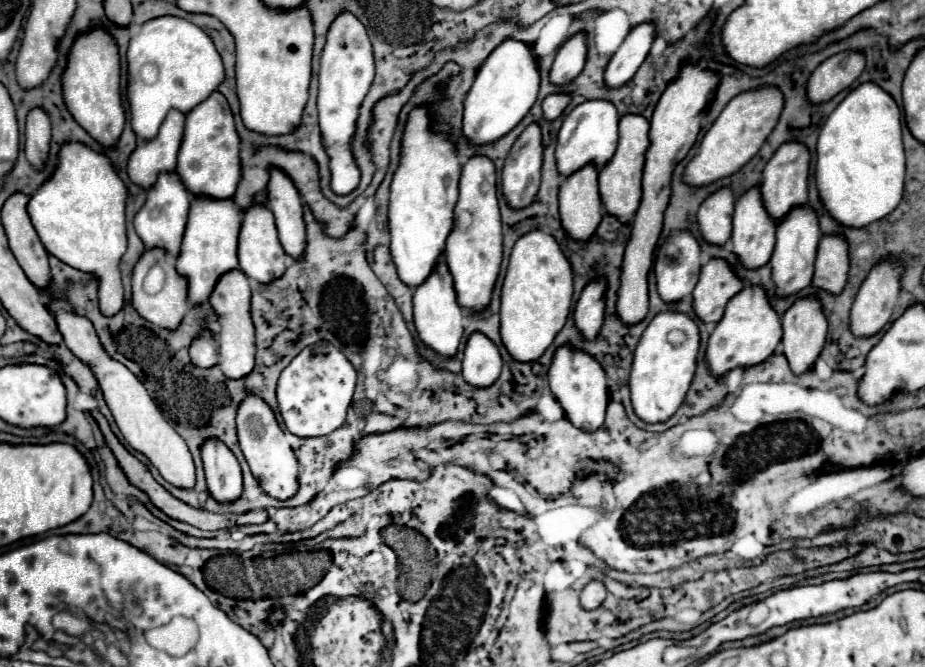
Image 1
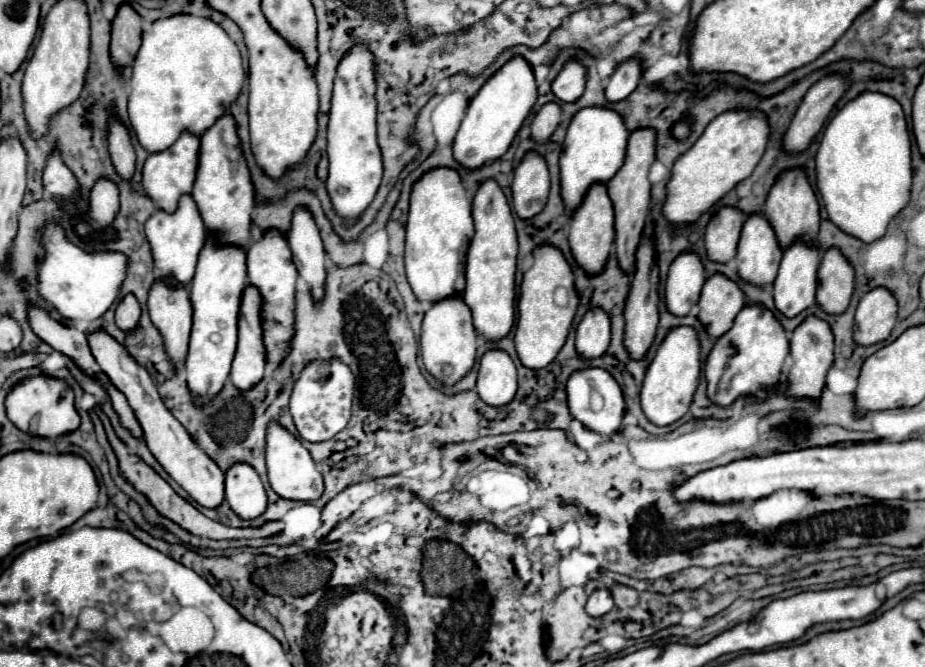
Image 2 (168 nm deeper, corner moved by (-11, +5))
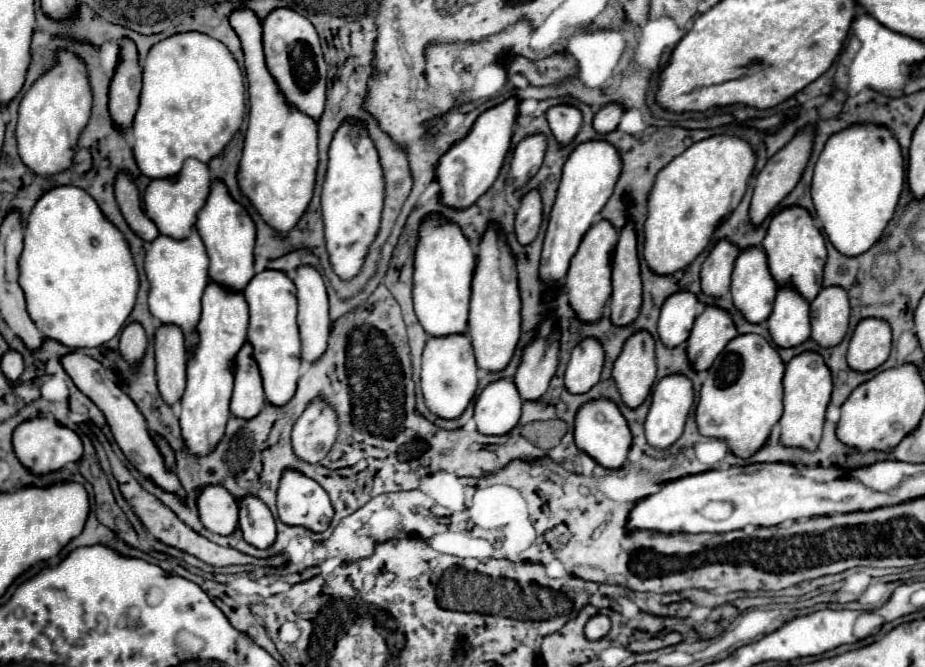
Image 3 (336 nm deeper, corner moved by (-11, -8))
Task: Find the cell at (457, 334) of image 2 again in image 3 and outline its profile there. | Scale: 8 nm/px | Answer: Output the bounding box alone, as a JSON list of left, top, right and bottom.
[421,334,477,418]

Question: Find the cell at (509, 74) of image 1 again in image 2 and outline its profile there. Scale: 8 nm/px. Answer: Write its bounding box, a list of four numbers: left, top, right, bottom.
[453,55,537,169]

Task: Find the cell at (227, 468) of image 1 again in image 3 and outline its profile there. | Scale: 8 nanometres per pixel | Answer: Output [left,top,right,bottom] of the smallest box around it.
[239,498,277,550]

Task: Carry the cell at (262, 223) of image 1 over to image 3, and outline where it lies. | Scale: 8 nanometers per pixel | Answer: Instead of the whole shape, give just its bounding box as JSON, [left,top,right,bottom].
[245,270,301,406]

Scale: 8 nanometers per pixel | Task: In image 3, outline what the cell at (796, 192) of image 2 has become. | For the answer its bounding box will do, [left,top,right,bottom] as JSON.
[763,206,827,302]

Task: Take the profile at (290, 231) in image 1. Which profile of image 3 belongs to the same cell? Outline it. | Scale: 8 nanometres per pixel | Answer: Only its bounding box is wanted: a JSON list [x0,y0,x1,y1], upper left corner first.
[293,266,331,364]

